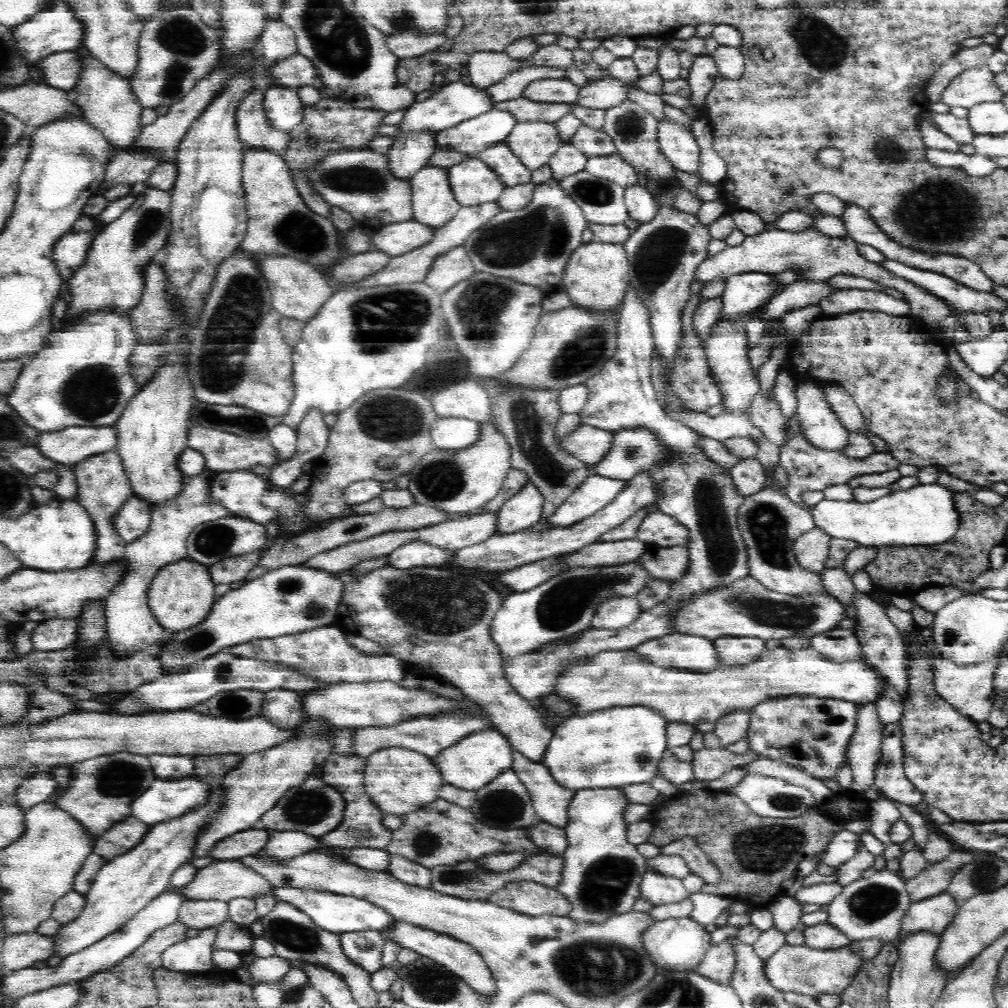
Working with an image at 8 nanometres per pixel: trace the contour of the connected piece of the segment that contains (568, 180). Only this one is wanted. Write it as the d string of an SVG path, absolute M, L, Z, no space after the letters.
M580 171L558 180L563 190L578 202L588 223L617 225L629 219L624 187L606 178Z

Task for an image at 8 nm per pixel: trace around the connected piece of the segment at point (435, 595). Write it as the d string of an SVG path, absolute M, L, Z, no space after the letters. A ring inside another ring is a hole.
M385 565L360 578L353 578L349 570L334 573L344 585L334 624L344 634L378 642L386 654L408 661L420 672L455 684L486 710L487 720L511 740L514 752L543 764L553 731L541 720L537 706L522 698L507 681L501 654L489 632L494 615L503 605L498 590L458 569L398 570Z

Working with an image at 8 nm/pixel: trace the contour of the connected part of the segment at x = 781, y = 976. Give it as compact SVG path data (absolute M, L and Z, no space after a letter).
M806 945L781 946L770 958L765 960L764 972L774 988L783 992L820 996L820 994L840 994L852 984L856 972L864 964L864 957L850 947L839 949L813 949Z

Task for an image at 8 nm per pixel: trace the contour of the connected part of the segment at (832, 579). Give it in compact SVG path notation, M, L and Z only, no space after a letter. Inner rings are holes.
M824 568L822 570L822 583L826 587L827 592L844 605L846 617L855 621L855 610L853 610L853 594L857 591L854 583L851 581L851 576L842 568Z

